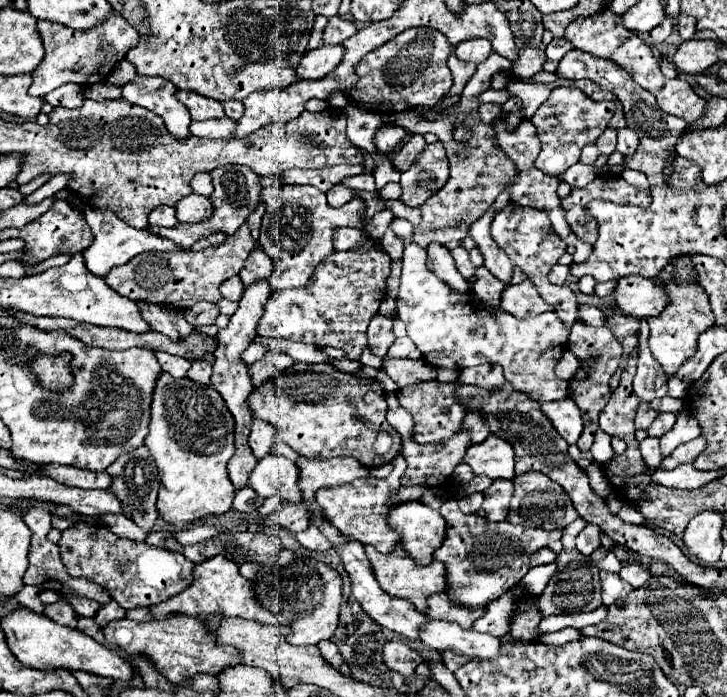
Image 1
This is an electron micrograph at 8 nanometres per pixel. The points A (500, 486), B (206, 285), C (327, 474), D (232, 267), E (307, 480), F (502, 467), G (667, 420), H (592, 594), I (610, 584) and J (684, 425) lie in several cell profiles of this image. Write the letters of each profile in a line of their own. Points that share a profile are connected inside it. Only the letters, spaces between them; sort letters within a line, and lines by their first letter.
A
B D
C E
F
G
H
I
J

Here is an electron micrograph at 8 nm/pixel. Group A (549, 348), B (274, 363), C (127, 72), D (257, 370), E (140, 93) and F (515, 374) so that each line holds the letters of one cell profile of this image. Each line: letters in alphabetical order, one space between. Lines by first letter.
A F
B D
C
E

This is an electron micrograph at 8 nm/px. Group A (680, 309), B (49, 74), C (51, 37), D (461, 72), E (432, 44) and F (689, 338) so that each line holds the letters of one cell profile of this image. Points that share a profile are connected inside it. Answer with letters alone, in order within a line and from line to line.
A F
B C
D
E

